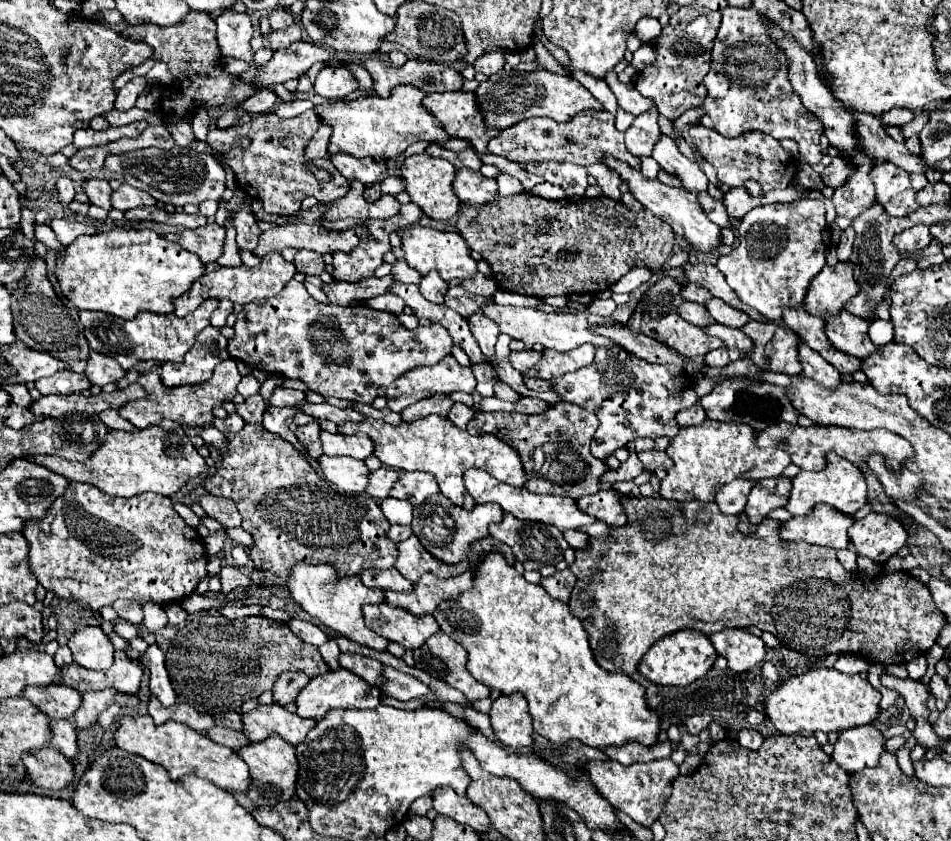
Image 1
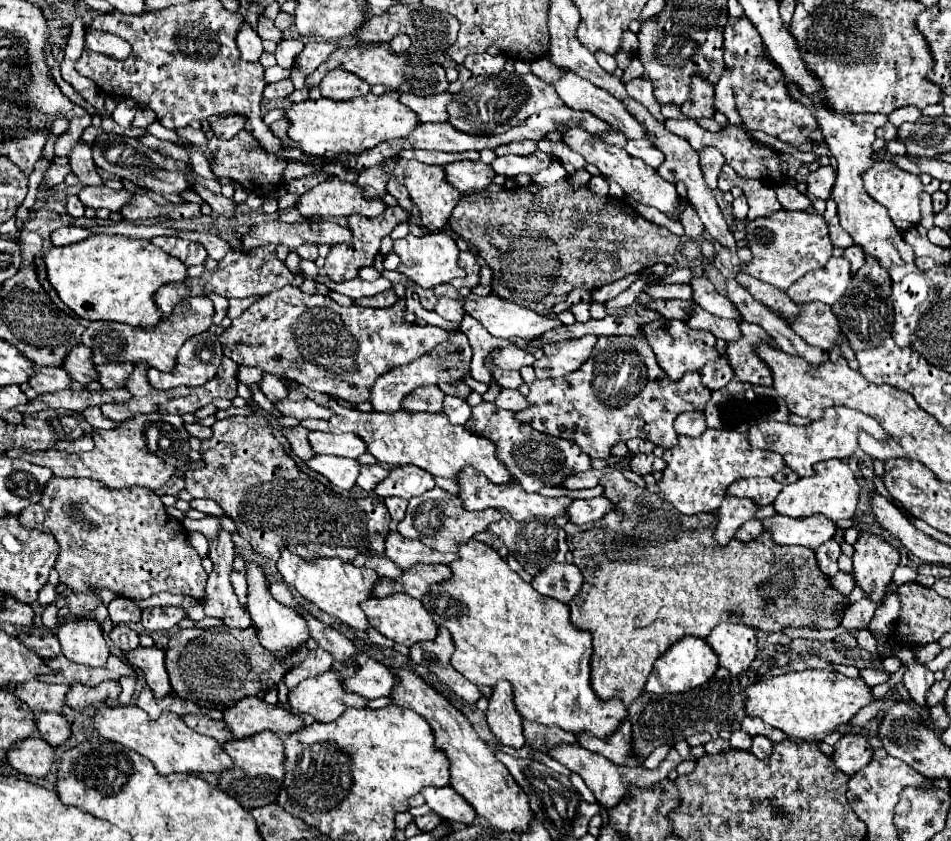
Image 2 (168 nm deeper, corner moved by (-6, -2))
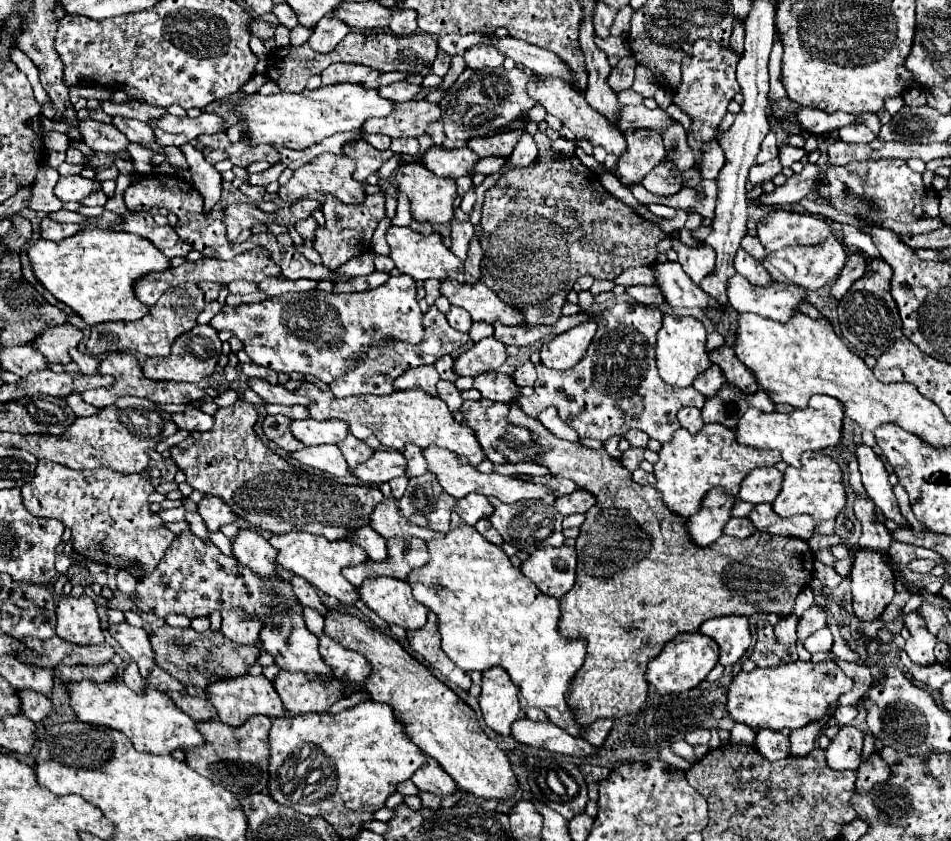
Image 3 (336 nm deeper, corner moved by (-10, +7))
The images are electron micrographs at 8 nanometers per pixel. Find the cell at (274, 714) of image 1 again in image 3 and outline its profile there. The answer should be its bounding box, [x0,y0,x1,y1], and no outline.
[208,675,286,727]

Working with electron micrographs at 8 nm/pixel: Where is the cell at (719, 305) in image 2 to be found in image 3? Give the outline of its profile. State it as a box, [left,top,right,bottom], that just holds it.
[672,231,714,285]

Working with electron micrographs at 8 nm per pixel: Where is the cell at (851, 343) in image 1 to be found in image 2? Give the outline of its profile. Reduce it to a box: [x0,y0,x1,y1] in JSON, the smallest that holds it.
[790,302,840,350]

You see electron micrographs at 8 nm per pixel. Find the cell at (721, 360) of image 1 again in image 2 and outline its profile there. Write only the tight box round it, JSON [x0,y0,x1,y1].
[700,358,734,390]

